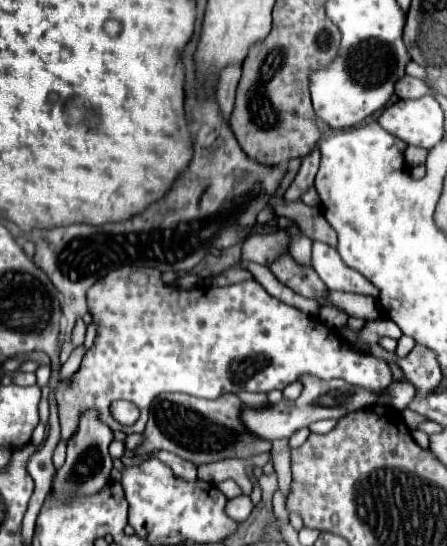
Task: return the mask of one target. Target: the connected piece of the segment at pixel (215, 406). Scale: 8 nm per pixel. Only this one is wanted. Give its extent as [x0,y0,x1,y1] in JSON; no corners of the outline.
[140,393,270,465]

